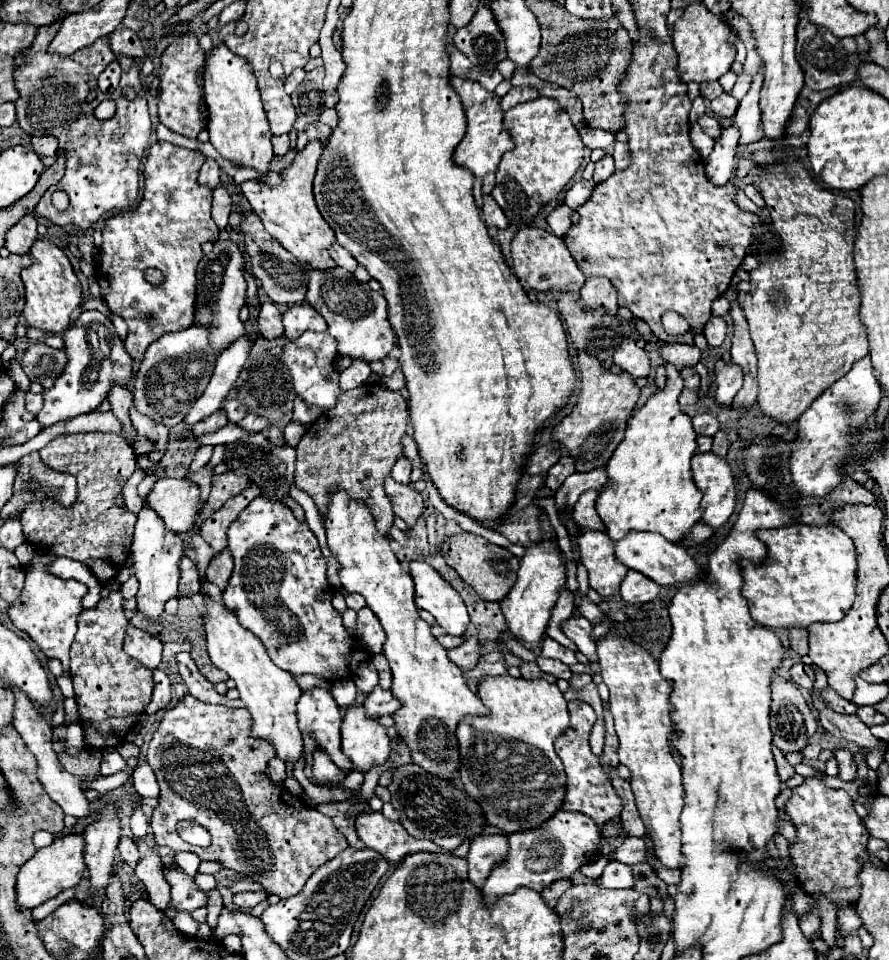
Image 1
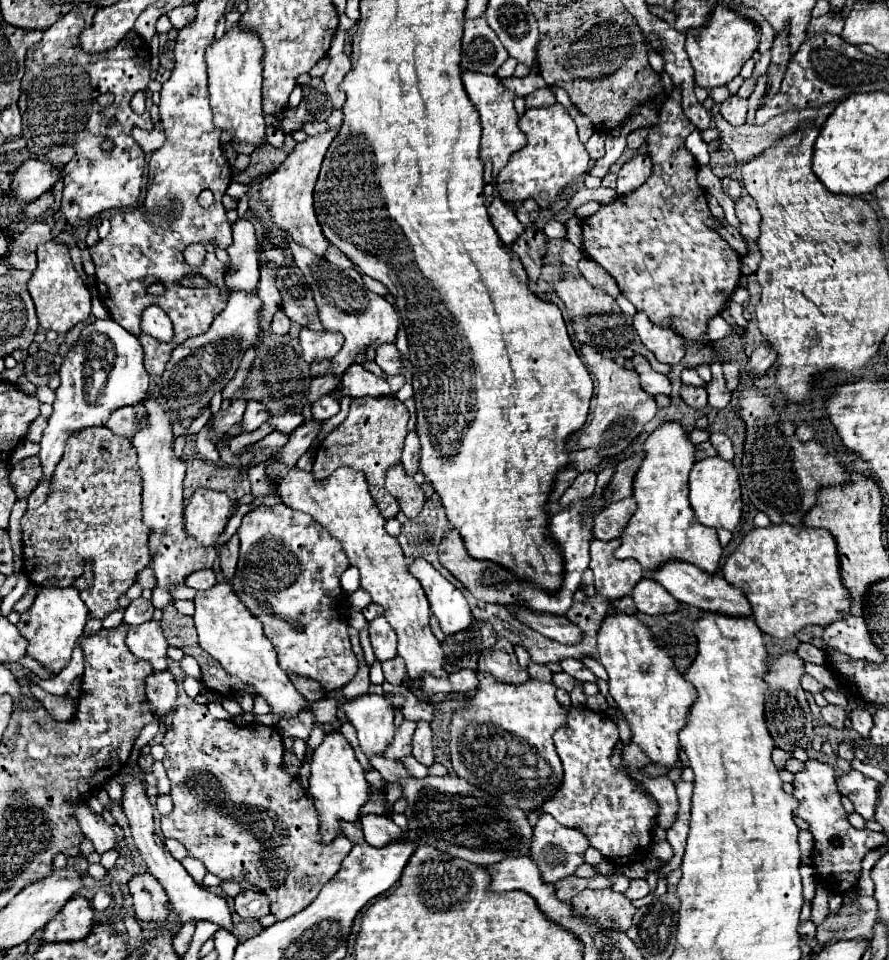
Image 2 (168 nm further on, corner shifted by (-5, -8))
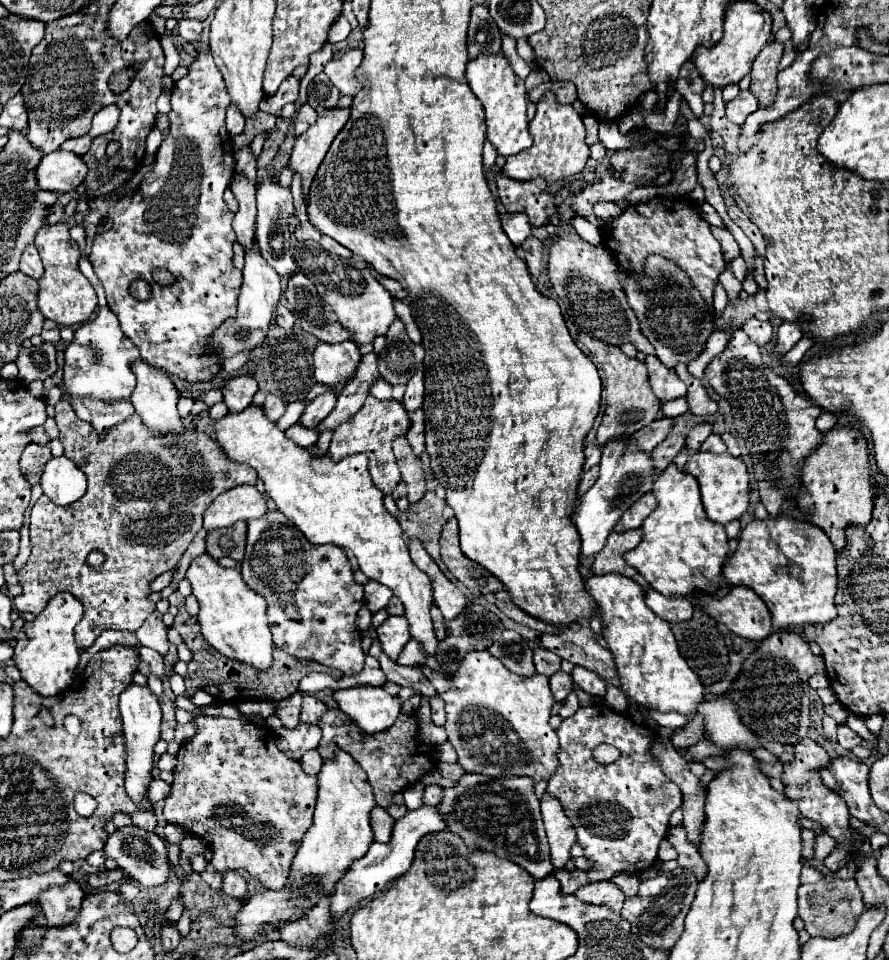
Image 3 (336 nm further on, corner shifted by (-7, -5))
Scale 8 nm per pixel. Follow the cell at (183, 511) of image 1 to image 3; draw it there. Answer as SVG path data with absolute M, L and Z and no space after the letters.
M239 485L221 493L203 513L203 529L207 533L231 527L235 521L249 521L267 511L263 495L251 485Z

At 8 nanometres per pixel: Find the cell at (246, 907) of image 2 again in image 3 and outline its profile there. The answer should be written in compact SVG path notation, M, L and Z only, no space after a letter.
M225 873L223 875L223 893L227 893L229 897L235 897L237 901L245 901L247 897L247 881L239 875L239 873Z

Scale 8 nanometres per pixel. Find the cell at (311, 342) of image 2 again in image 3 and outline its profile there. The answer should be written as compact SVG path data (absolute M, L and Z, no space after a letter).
M319 341L313 351L315 379L327 385L341 385L349 379L361 361L359 347L353 341L323 343Z

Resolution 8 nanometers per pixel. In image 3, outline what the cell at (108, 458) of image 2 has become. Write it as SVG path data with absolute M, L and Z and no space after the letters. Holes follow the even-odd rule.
M59 401L55 405L55 411L59 441L65 447L65 455L85 473L87 491L79 501L65 507L55 505L45 495L37 499L29 519L31 555L25 567L19 571L19 585L23 593L13 597L11 601L17 611L31 611L37 615L39 611L43 611L45 601L53 595L61 591L73 593L85 607L83 621L75 627L75 641L79 649L87 649L103 629L139 629L145 617L155 611L155 603L147 599L147 595L151 593L149 583L157 575L177 565L193 537L201 531L201 517L207 505L211 505L215 497L231 487L255 485L257 473L249 465L231 461L207 433L199 433L191 427L185 427L183 441L179 441L181 449L177 451L177 445L167 445L163 437L147 433L147 429L143 429L143 423L135 415L111 427L107 435L99 439L93 425L81 421L67 401ZM93 549L105 553L105 563L99 569L93 569L85 563L87 553Z

